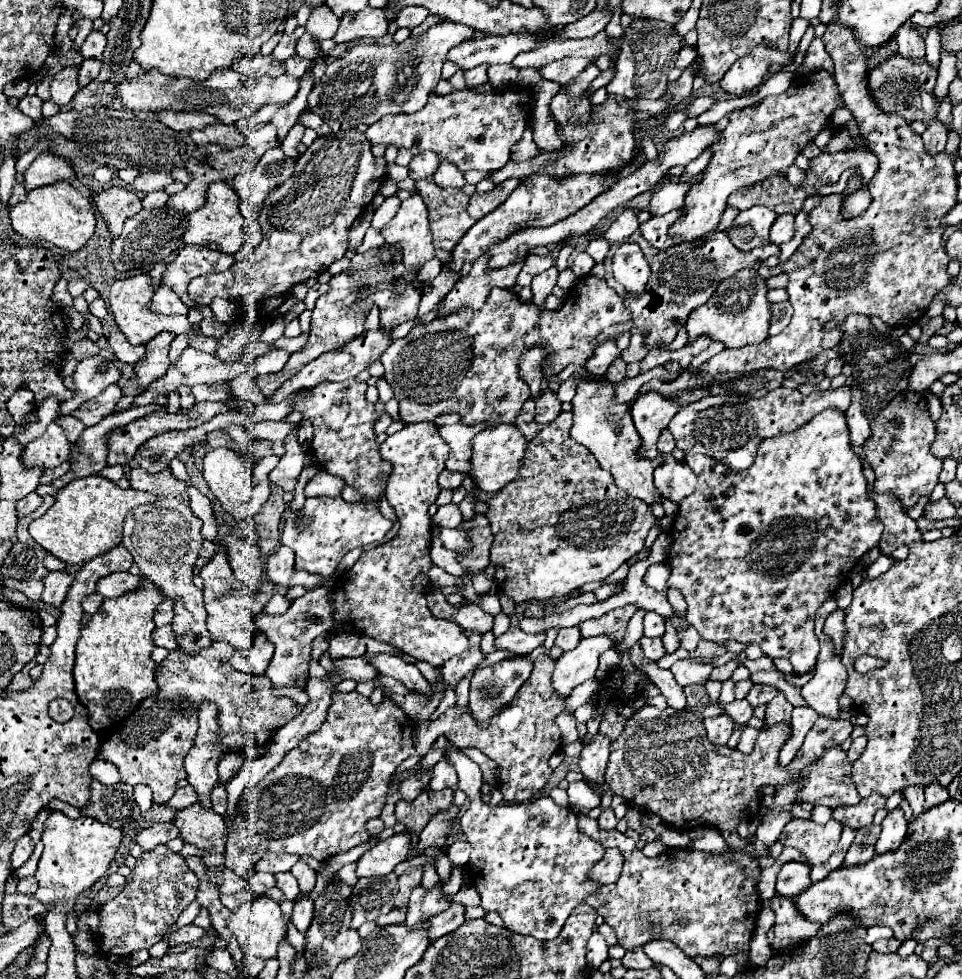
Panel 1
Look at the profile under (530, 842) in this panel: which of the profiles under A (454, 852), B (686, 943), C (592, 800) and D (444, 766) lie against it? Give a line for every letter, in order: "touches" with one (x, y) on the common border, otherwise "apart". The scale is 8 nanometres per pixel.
A: touches (470, 851)
B: touches (588, 835)
C: touches (573, 810)
D: touches (452, 765)

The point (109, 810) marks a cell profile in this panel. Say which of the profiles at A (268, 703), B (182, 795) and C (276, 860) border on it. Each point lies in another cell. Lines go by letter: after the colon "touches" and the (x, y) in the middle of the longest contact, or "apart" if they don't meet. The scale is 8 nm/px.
A: touches (127, 784)
B: apart
C: apart

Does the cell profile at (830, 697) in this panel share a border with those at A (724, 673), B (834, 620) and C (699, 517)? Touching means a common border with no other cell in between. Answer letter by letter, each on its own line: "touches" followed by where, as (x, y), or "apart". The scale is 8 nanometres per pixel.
A: apart
B: touches (828, 634)
C: touches (816, 635)

